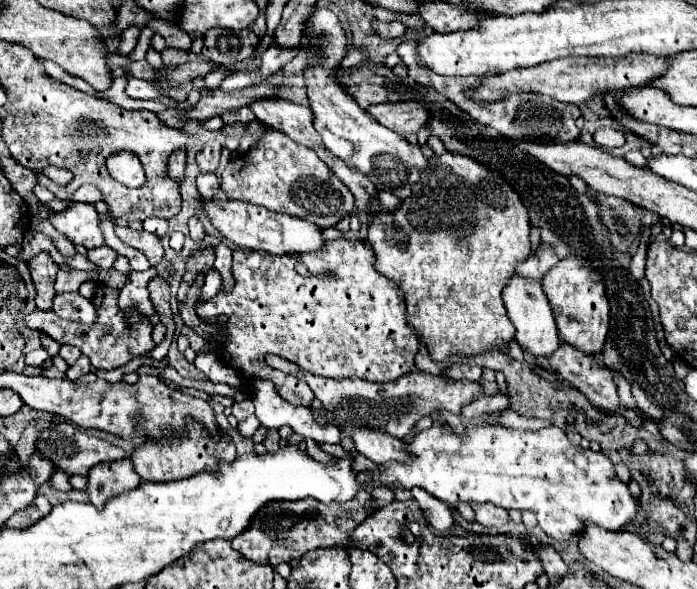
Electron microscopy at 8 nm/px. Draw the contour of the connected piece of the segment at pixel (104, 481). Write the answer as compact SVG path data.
M128 458L120 462L102 462L90 468L86 494L96 508L104 508L110 498L126 494L138 484L140 476Z

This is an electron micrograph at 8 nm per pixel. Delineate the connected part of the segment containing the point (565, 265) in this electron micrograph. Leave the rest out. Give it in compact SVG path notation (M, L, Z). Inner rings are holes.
M578 256L562 258L554 268L546 272L546 278L542 278L542 286L552 304L562 342L586 354L600 354L608 334L610 304L606 298L606 284L602 282L602 274L594 268L588 268L590 264L590 260L584 259L582 262Z

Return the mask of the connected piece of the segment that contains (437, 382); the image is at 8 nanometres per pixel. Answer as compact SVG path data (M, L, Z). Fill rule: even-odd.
M298 370L296 376L304 380L314 396L322 402L326 418L330 424L338 426L340 432L346 432L348 436L354 434L354 430L370 428L370 430L382 430L396 438L408 436L412 426L424 418L430 416L432 410L450 410L454 414L460 414L464 402L472 402L472 396L480 392L478 382L470 380L452 380L448 376L432 376L428 372L412 370L404 376L400 376L396 382L388 384L374 384L370 386L368 380L360 378L344 378L344 380L330 380L322 376L314 376L308 372Z

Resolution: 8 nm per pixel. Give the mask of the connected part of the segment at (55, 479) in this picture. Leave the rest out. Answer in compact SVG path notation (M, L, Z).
M62 470L54 472L54 476L50 478L50 484L52 484L54 490L60 490L60 492L70 492L72 490L72 486L68 482L68 474L62 472Z

